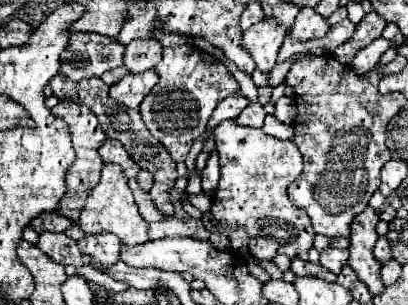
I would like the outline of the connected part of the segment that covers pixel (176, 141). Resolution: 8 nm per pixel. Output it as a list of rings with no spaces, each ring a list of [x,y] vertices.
[[[194,44],[164,48],[164,56],[154,66],[154,72],[158,72],[160,80],[140,104],[140,114],[150,134],[164,144],[172,160],[178,164],[186,160],[190,144],[204,132],[218,102],[234,94],[240,86],[220,60]]]

